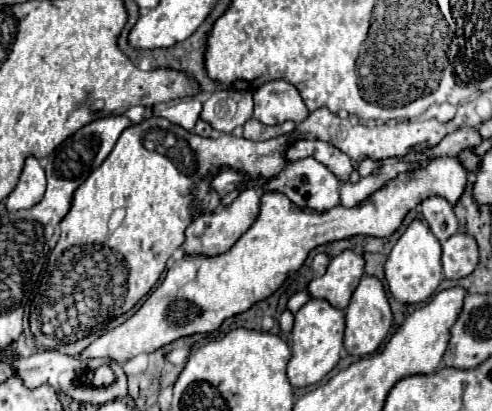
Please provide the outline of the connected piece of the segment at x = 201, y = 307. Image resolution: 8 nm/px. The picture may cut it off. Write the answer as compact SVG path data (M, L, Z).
M441 156L431 160L429 166L399 174L355 208L335 206L325 212L315 212L313 208L291 204L281 192L263 192L257 218L231 250L223 256L183 256L175 260L163 282L147 296L145 304L127 322L91 342L79 356L109 358L117 364L125 364L129 358L143 352L155 352L177 338L197 332L213 332L223 320L241 314L259 300L271 296L283 284L287 274L301 268L309 250L357 234L391 236L415 204L429 196L443 196L455 204L461 198L465 184L467 172L461 162L451 156Z

